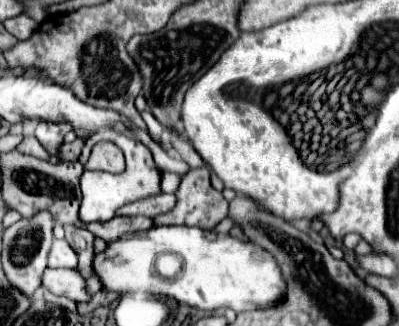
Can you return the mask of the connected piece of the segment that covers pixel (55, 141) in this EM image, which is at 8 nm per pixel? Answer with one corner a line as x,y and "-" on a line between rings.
36,123
36,129
34,129
34,135
36,139
42,143
42,147
50,153
52,161
60,163
60,147
62,147
62,141
64,141
64,135
70,131
70,127
64,127
64,123

